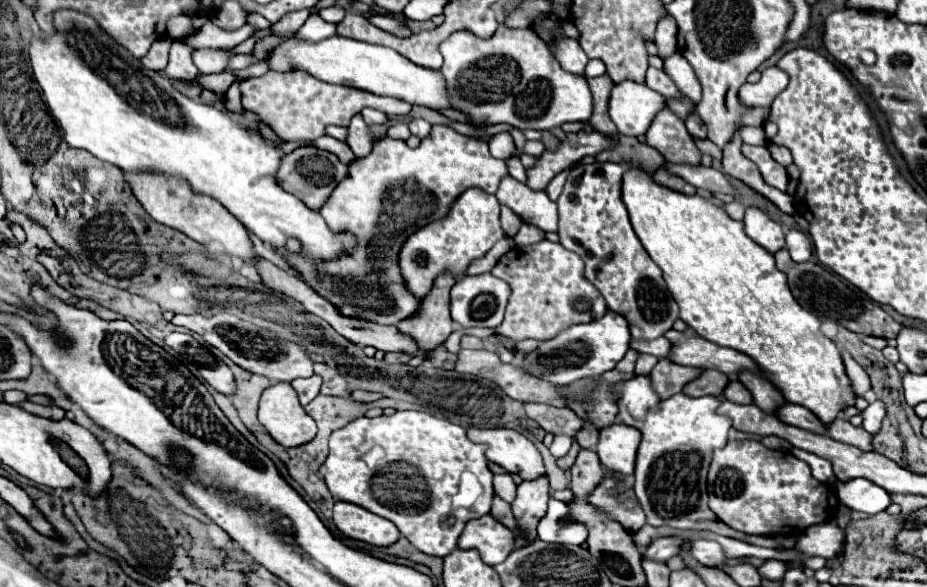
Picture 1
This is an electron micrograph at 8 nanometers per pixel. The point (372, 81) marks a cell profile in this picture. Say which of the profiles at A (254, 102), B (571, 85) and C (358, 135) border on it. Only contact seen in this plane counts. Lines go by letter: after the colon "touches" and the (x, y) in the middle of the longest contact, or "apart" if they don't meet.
A: touches (341, 84)
B: touches (445, 88)
C: apart

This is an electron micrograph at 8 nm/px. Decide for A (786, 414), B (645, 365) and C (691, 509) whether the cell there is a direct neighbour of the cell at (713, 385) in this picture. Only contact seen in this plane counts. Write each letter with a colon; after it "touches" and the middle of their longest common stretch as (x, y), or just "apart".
A: apart
B: apart
C: touches (698, 397)

